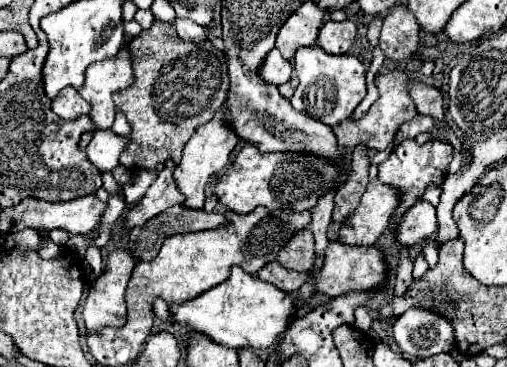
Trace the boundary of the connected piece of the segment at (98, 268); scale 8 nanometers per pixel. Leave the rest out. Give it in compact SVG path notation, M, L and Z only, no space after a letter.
M90 247L88 251L86 251L86 261L88 261L88 265L92 267L92 271L94 271L94 275L96 277L100 277L102 273L104 273L104 267L102 267L102 259L100 259L100 249L98 247Z

